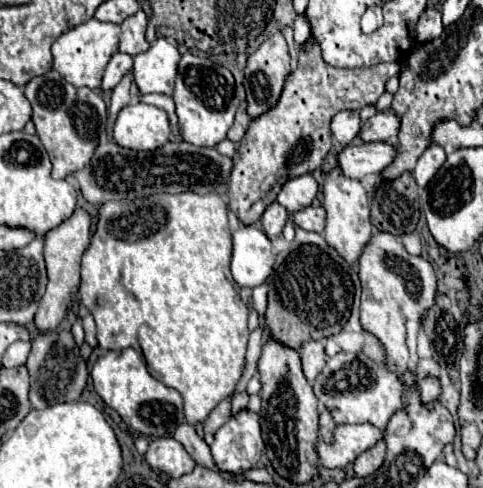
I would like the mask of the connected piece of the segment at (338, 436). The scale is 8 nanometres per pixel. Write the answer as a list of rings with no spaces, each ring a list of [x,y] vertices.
[[[365,422],[355,426],[337,426],[335,428],[335,442],[317,444],[321,466],[327,468],[341,468],[353,462],[359,454],[373,448],[379,440],[383,440],[383,430]]]

